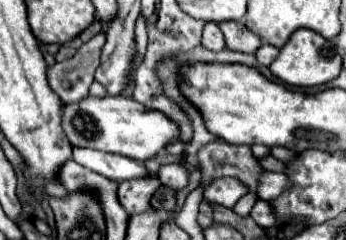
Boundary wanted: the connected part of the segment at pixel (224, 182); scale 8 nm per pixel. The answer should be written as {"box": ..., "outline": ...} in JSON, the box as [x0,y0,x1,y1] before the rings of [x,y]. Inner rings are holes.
{"box":[205,177,247,207],"outline":[[[221,177],[215,179],[207,189],[205,189],[205,197],[213,203],[219,203],[223,207],[233,207],[243,195],[247,195],[247,185],[241,183],[239,179],[233,177]]]}

